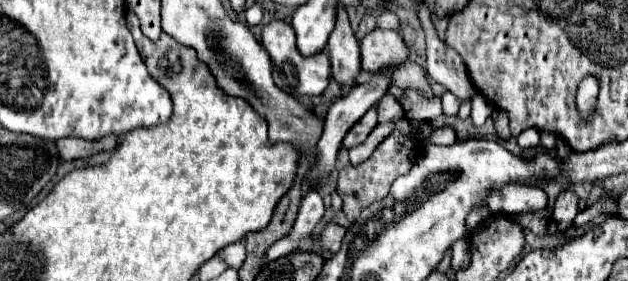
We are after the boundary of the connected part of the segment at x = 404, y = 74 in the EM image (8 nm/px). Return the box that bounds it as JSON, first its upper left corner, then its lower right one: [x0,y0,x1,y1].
[391,63,433,97]

